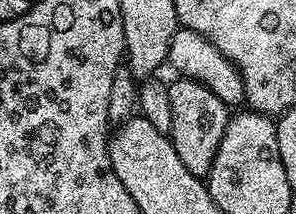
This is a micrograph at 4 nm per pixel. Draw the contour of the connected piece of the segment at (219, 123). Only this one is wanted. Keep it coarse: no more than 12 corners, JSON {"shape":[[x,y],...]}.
{"shape":[[200,79],[168,84],[170,142],[209,178],[232,116]]}

